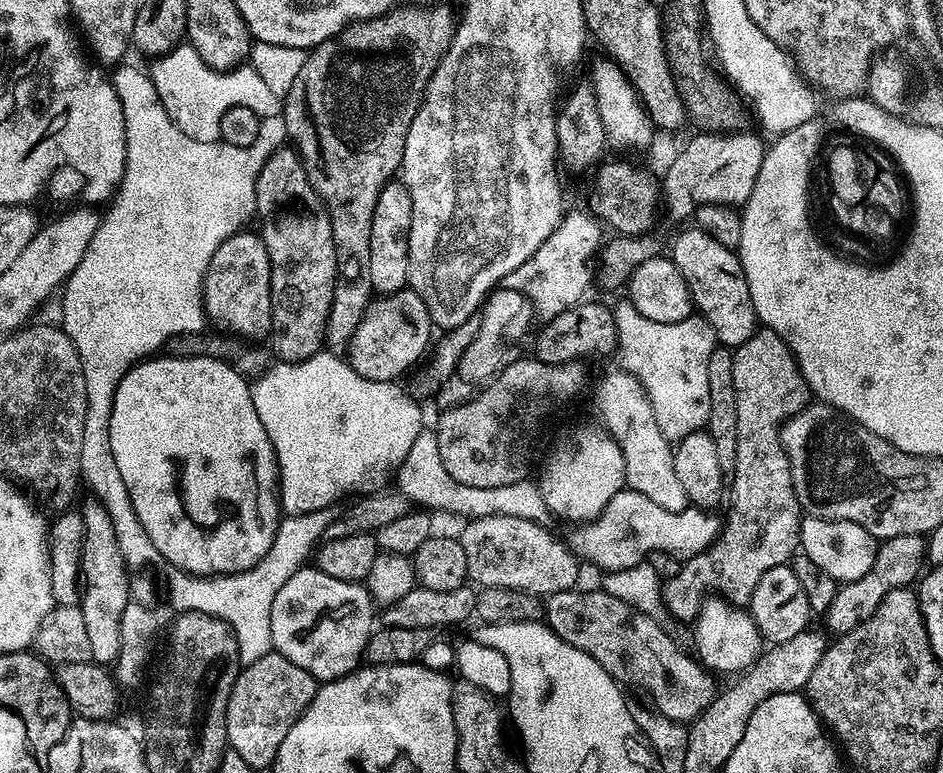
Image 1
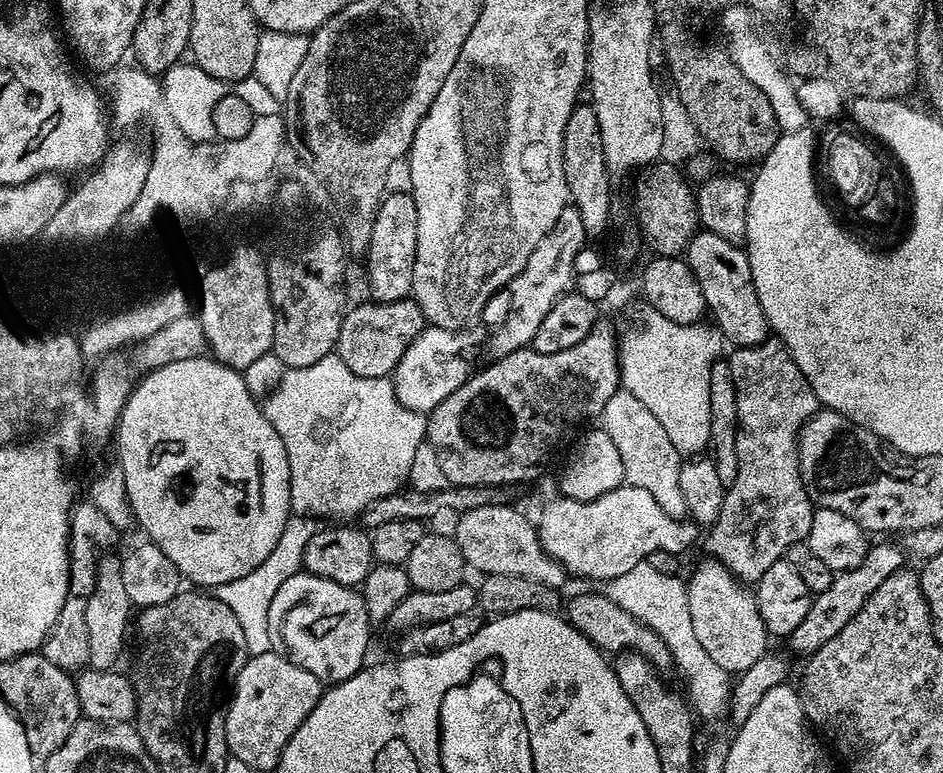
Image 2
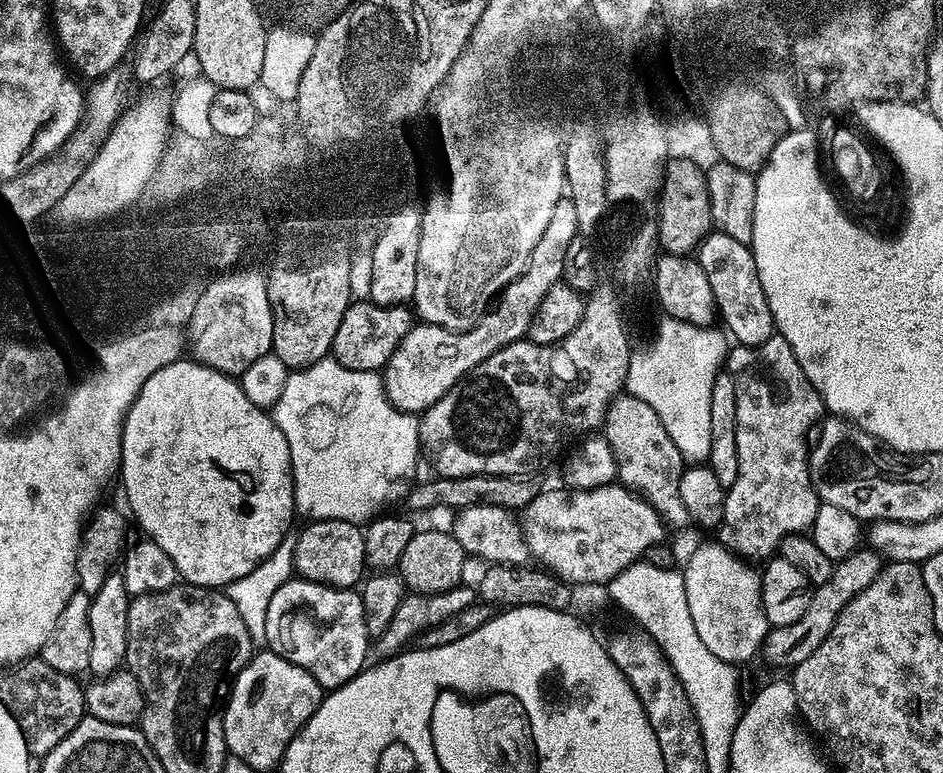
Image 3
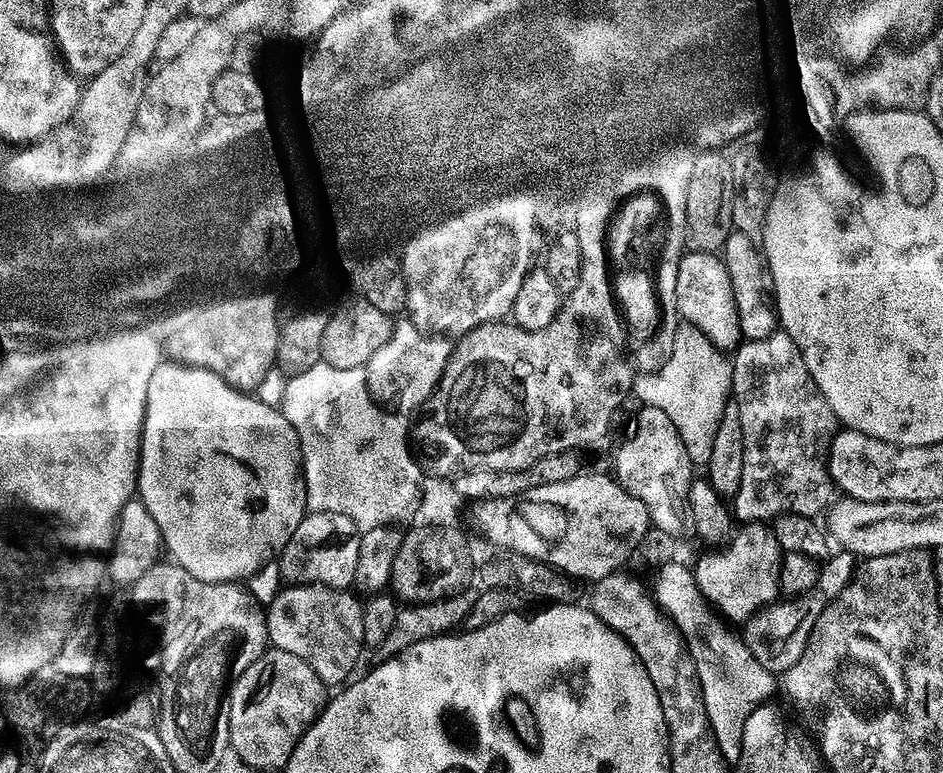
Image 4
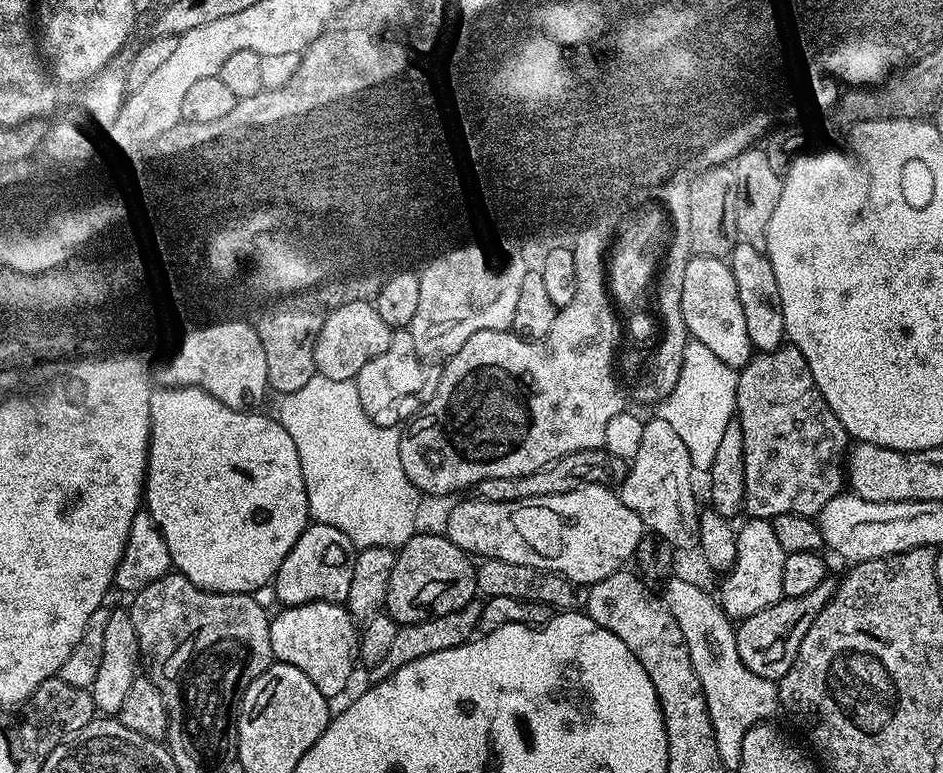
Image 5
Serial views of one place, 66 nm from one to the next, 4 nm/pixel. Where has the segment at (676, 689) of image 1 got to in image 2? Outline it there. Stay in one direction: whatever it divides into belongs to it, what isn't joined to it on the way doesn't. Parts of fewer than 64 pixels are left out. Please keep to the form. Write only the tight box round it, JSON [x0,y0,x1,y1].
[567,594,673,670]

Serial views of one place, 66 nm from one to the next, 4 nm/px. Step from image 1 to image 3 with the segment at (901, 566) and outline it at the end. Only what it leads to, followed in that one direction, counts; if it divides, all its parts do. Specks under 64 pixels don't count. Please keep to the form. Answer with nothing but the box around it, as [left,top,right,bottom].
[762,546,882,670]

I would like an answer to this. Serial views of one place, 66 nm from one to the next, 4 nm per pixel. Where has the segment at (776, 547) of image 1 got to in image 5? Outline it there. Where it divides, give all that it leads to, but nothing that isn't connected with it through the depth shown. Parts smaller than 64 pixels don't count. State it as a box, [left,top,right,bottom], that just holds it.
[736,346,850,520]

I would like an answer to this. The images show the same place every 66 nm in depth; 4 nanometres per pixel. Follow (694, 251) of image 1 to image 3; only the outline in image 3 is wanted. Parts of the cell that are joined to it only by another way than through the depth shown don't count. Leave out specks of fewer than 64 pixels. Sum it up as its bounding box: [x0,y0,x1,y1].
[698,231,776,349]

